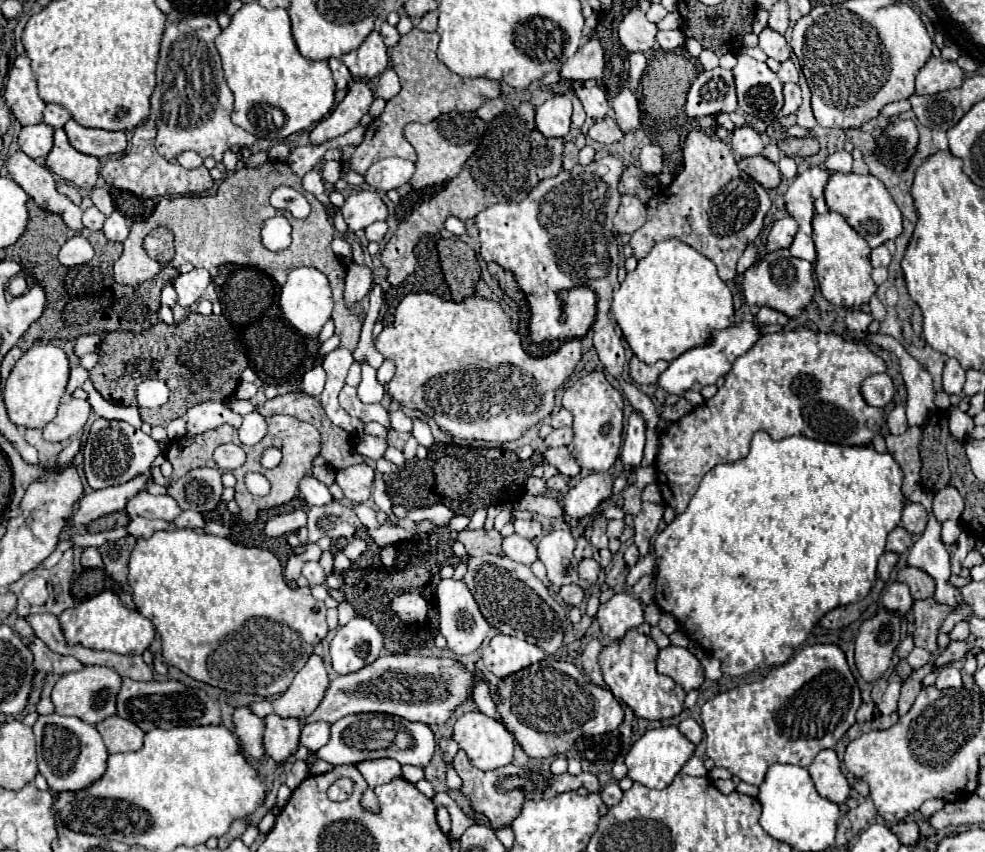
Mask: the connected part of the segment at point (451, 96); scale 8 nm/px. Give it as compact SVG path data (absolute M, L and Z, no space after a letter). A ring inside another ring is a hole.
M413 27L391 49L389 57L391 57L391 63L393 63L393 71L399 75L401 91L393 99L387 101L383 113L377 119L373 119L373 123L367 127L363 143L355 147L355 153L351 157L351 169L353 171L365 173L369 169L369 165L377 163L379 159L393 157L393 155L415 161L415 157L417 157L415 149L403 137L403 127L407 123L411 123L411 121L429 123L429 121L437 119L439 115L451 113L451 111L475 111L487 99L499 97L501 89L499 89L497 81L491 81L491 79L485 79L485 77L463 79L457 73L453 73L451 69L447 69L435 57L437 45L439 45L437 33L425 33L425 31L419 31L417 27Z

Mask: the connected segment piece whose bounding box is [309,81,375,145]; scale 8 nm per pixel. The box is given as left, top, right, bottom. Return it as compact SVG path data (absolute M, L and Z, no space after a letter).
M353 81L345 99L335 107L335 111L329 117L321 119L311 131L311 143L325 143L357 127L361 117L369 111L373 99L373 91L365 81Z

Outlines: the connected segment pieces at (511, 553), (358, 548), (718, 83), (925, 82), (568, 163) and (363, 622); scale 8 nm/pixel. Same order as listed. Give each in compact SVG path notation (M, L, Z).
M517 533L503 539L503 553L509 559L513 559L517 563L525 563L525 565L531 565L537 559L537 547L533 545L533 541L529 541Z
M355 537L355 539L351 539L351 541L347 543L347 547L343 549L343 553L345 553L351 561L355 561L355 559L369 547L369 543L371 543L369 537Z
M723 67L701 71L687 93L685 115L689 119L697 119L705 115L731 113L735 109L737 109L737 97L735 97L733 71Z
M931 57L917 75L915 93L933 95L933 93L949 91L951 87L959 87L959 83L963 83L963 79L965 79L965 73L955 61Z
M567 141L565 149L563 149L563 169L569 171L569 169L573 169L577 165L577 153L579 153L577 145L573 141Z
M353 617L347 625L337 627L331 641L333 669L339 675L355 673L371 665L383 649L383 635L365 617Z

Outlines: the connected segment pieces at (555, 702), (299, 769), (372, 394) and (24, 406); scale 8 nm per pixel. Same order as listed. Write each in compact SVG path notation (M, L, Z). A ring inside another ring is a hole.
M547 657L541 663L535 663L531 667L525 667L523 671L503 677L495 689L495 695L499 697L497 713L501 717L501 723L515 735L523 751L535 759L567 753L573 747L575 739L583 735L609 733L617 729L623 721L623 709L609 689L591 683L571 661L557 661L553 657Z
M295 761L293 763L292 769L290 773L287 776L286 779L286 785L294 791L303 781L308 776L307 773L308 767L307 764L303 761Z
M361 363L361 369L363 369L363 379L357 387L359 399L363 403L381 403L381 399L385 397L385 387L377 381L377 371L369 363Z
M35 345L25 351L23 357L15 363L3 387L3 401L11 423L21 425L25 429L43 429L57 415L57 407L65 393L67 379L69 359L63 349L53 345Z

